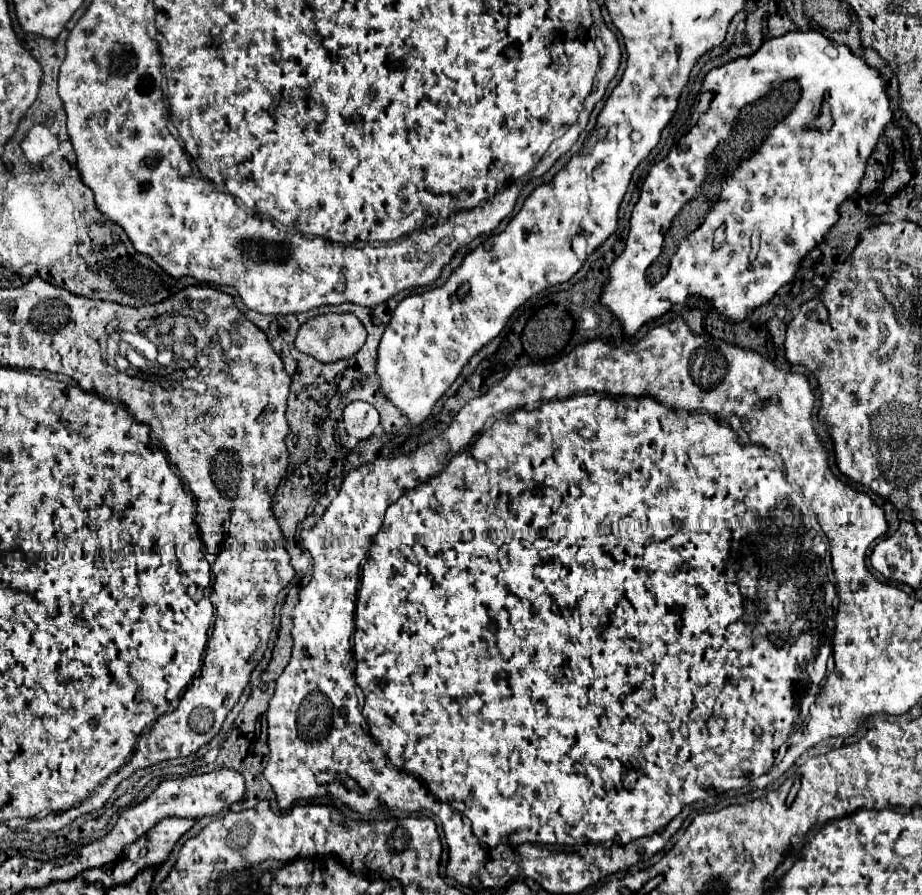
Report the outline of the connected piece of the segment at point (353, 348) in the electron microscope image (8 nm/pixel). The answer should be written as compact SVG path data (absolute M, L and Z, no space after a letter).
M334 313L311 318L313 330L303 324L297 332L297 348L319 362L351 358L367 338L363 324L351 313Z

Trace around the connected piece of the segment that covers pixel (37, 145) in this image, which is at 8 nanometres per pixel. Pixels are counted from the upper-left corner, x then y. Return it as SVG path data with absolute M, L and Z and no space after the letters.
M45 124L31 126L27 130L27 134L23 136L23 140L21 140L23 156L27 158L27 162L33 168L39 168L41 162L57 150L57 146L59 146L57 134L49 126L45 126Z

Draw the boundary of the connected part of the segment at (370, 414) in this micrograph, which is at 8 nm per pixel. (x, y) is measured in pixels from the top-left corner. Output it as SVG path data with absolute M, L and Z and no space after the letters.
M351 402L345 408L343 422L347 426L349 436L353 436L357 440L363 440L367 436L373 436L375 430L379 428L379 414L367 402Z

